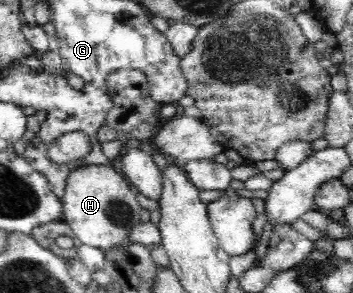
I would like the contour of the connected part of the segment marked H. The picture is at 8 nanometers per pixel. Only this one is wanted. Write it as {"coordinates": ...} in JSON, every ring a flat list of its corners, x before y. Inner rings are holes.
{"coordinates":[[109,164,77,166,75,170,70,170,66,175,65,192,61,198,62,202,62,219,73,229,74,237,76,237,82,245,93,246,105,252,115,247,121,247,131,242,127,238,129,230,133,230,133,226,137,226,141,222,139,213,143,209,134,194,131,191,130,183,126,177,119,174,114,167]]}

